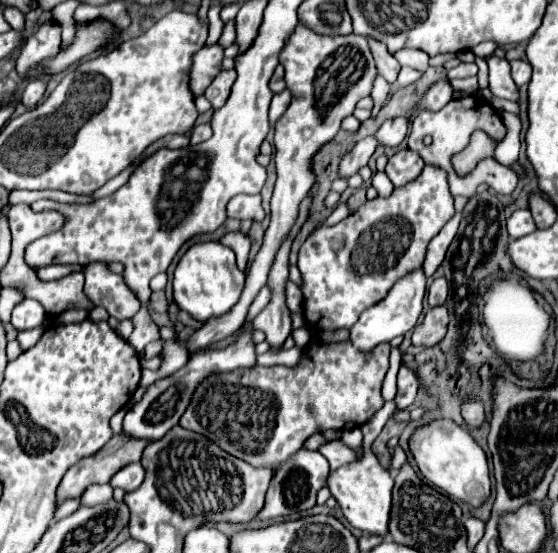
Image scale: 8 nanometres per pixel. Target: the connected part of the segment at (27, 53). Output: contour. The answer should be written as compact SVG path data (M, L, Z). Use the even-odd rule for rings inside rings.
M50 20L40 24L40 28L36 30L34 36L28 38L26 46L22 48L18 60L16 60L16 70L22 76L28 74L28 70L36 68L36 64L44 58L56 56L60 50L60 24Z

